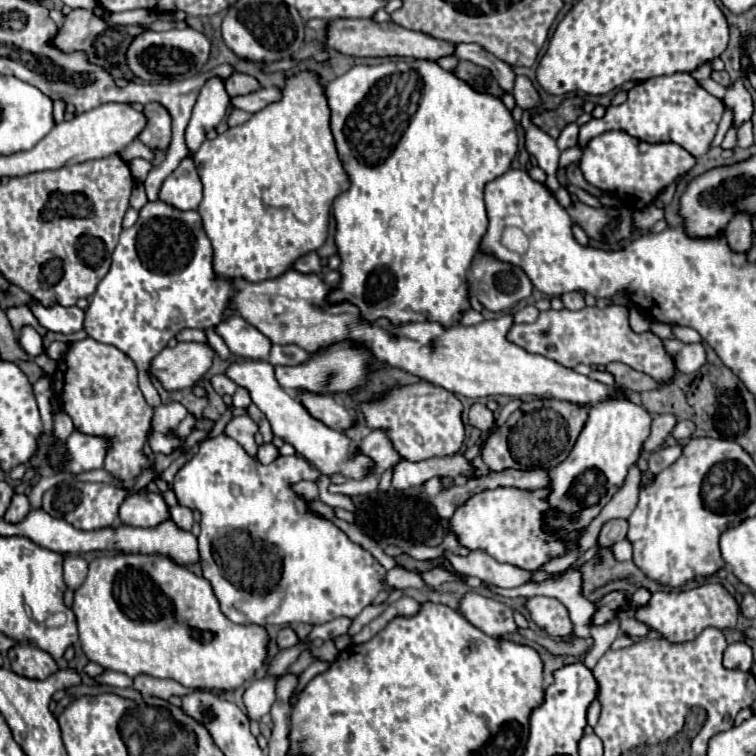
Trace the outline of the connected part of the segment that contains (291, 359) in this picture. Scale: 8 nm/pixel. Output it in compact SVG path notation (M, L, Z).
M273 346L269 354L269 362L273 366L299 366L309 360L309 352L299 346Z

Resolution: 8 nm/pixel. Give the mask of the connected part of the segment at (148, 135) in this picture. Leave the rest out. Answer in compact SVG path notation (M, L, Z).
M153 102L145 104L143 114L147 116L147 128L141 132L139 140L149 148L167 148L171 140L171 116L169 112Z

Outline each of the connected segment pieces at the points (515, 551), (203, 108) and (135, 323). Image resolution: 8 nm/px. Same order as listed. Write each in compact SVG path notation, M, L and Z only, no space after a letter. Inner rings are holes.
M495 488L473 494L449 518L449 532L467 550L483 550L501 564L511 564L527 572L539 572L547 562L575 550L579 546L579 532L559 532L545 520L551 504L547 502L551 490L521 490Z
M209 78L197 96L197 102L185 132L191 154L197 152L197 148L205 140L207 130L213 130L225 118L227 108L229 108L229 96L225 90L225 82L221 78Z
M161 200L147 202L139 210L139 220L135 222L135 226L121 232L119 244L113 252L113 264L111 264L107 276L99 282L95 294L91 296L89 308L85 312L83 330L93 340L119 348L135 362L135 366L139 370L139 388L141 388L147 404L153 408L157 408L161 404L161 398L145 374L149 362L163 348L167 348L167 342L173 336L177 336L177 332L181 332L183 328L209 330L215 324L219 324L225 314L227 300L233 294L229 280L215 278L211 258L213 258L211 240L207 238L207 234L203 234L203 222L195 210L183 212L183 210L177 210Z

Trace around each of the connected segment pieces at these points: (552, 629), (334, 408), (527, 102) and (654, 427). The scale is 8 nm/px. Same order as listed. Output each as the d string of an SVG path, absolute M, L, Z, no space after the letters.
M533 596L533 598L529 598L527 608L531 612L531 618L543 630L547 630L551 636L571 634L573 624L569 620L569 612L567 612L567 608L557 598Z
M301 390L297 392L297 398L313 418L321 420L333 430L345 430L353 424L353 418L349 416L349 412L343 406L335 404L335 400L327 394L311 394L307 390Z
M515 76L513 96L515 96L517 106L521 106L521 108L533 108L539 104L539 96L527 76Z
M659 414L659 416L655 416L653 424L651 424L651 434L649 434L647 442L643 444L643 450L647 450L647 452L657 450L665 442L665 438L669 436L669 432L673 430L675 422L677 420L675 420L673 414Z

